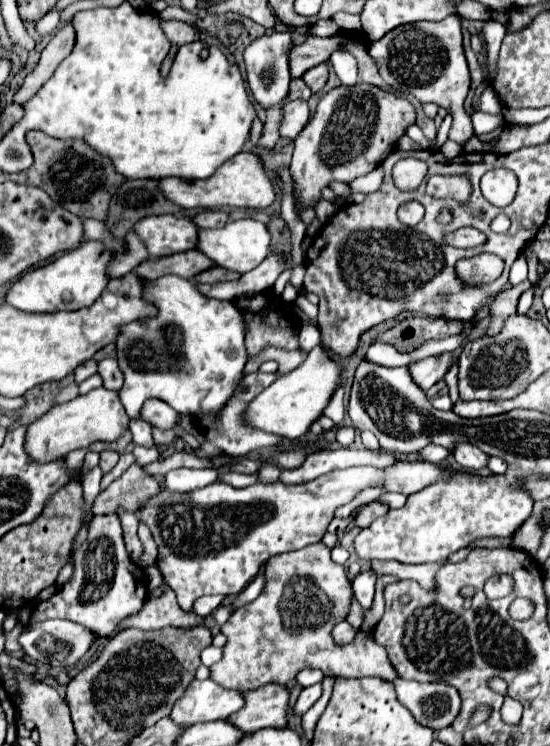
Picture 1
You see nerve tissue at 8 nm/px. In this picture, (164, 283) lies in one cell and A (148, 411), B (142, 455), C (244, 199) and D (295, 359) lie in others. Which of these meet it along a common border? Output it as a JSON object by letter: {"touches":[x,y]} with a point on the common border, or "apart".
{"A":{"touches":[159,399]},"B":{"touches":[143,446]},"C":"apart","D":{"touches":[244,366]}}

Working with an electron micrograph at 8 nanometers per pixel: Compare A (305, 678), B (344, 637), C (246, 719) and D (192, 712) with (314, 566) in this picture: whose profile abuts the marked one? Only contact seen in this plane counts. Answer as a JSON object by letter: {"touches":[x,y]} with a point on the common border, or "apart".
{"A":{"touches":[309,668]},"B":{"touches":[342,644]},"C":{"touches":[265,684]},"D":{"touches":[225,687]}}

